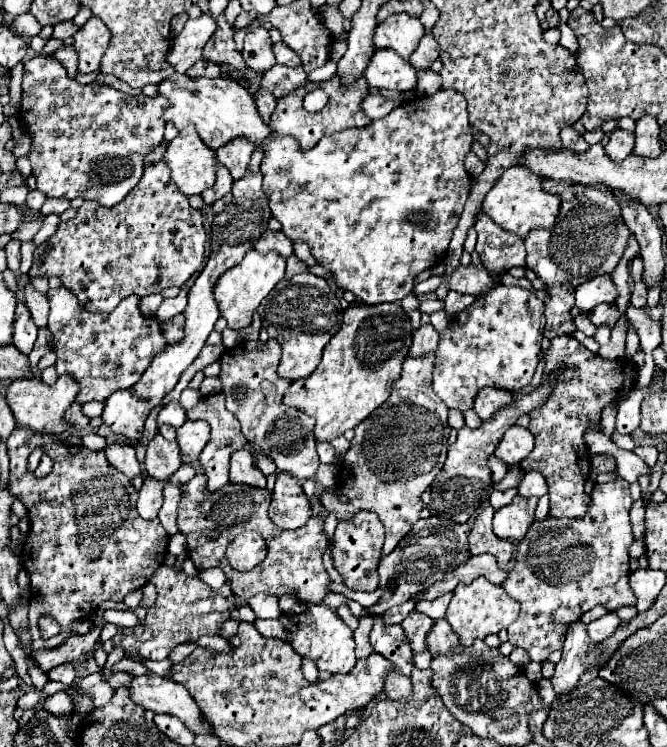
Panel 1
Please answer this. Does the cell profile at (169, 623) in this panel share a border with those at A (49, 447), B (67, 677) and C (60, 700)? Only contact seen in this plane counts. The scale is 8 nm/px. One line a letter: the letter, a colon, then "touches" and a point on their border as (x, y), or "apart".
A: touches (154, 571)
B: apart
C: apart

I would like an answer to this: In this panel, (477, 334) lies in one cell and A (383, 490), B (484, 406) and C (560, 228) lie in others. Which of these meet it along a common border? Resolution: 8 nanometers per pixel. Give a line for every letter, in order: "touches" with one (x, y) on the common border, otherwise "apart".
A: touches (432, 386)
B: touches (492, 387)
C: touches (543, 319)

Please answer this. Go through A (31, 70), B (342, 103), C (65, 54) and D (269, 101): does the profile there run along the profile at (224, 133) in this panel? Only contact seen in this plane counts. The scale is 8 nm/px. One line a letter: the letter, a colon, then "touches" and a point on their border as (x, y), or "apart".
A: touches (164, 108)
B: touches (269, 133)
C: apart
D: touches (258, 112)

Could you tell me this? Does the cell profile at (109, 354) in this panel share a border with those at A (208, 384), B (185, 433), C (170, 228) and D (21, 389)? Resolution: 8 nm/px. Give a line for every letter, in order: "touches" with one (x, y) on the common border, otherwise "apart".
A: apart
B: apart
C: touches (91, 311)
D: touches (74, 381)

